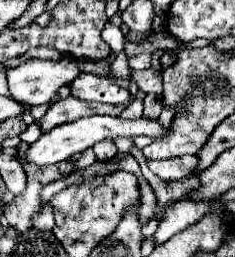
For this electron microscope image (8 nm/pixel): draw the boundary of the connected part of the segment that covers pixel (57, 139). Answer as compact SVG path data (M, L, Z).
M93 115L87 119L79 119L73 123L65 123L59 125L55 129L51 129L49 133L43 133L35 143L31 143L25 151L25 161L33 163L33 165L51 165L51 163L59 163L59 161L67 161L71 159L71 155L85 151L87 147L103 141L103 139L115 139L115 137L137 137L137 135L149 135L155 141L163 139L167 135L169 127L163 127L159 121L151 121L151 119L135 119L135 121L125 121L119 117L111 117L111 115Z

